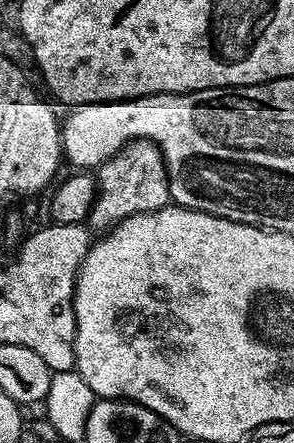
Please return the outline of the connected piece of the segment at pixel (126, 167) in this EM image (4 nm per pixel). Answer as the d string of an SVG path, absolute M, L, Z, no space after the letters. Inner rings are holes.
M133 139L119 154L114 155L98 168L98 195L91 209L89 223L106 232L123 219L143 215L147 211L159 211L172 202L167 166L156 143L148 139Z

